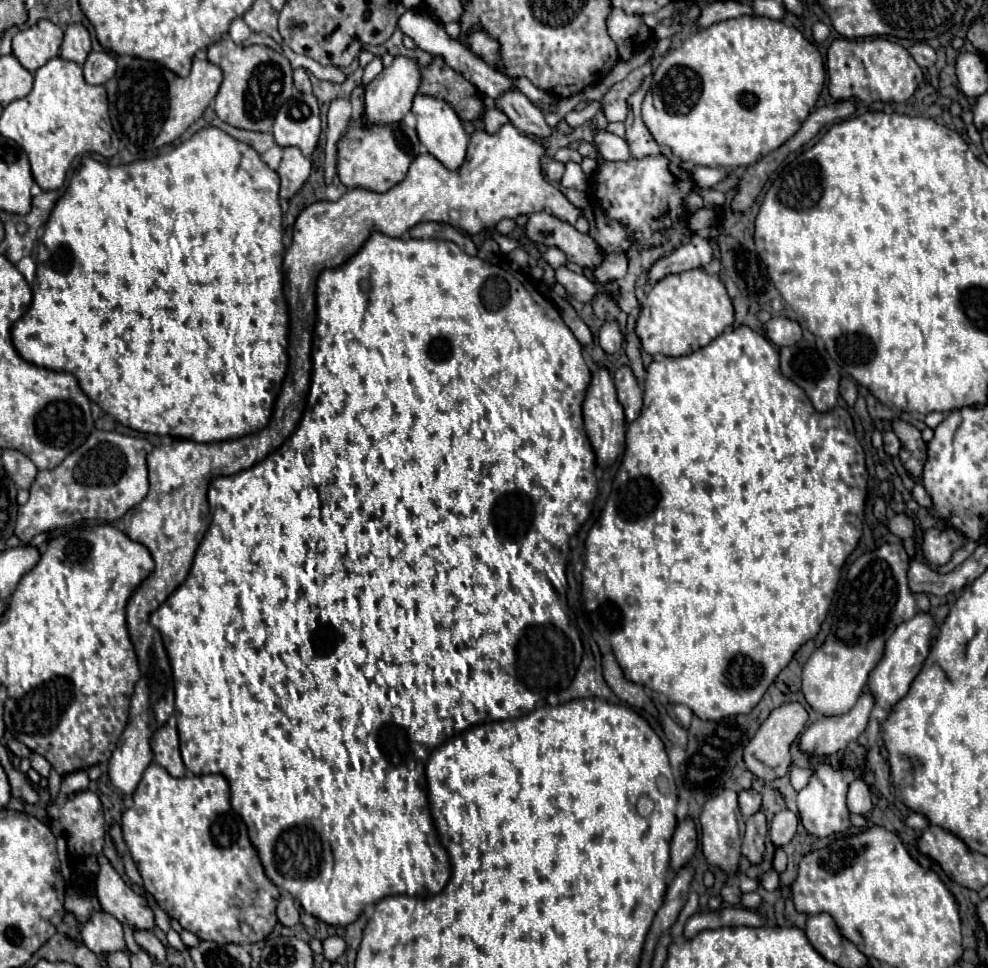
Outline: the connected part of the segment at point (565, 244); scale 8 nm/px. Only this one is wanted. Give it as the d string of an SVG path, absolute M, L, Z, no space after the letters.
M536 212L528 216L526 234L534 244L556 246L566 254L570 262L590 270L606 258L606 252L590 234L582 234L568 222L562 222L546 212Z

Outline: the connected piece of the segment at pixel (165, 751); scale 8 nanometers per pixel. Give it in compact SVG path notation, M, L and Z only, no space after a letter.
M168 724L164 728L160 728L160 732L156 732L156 736L152 738L152 750L154 750L156 764L166 768L170 772L170 776L180 778L186 774L186 766L180 756L176 728L172 728Z

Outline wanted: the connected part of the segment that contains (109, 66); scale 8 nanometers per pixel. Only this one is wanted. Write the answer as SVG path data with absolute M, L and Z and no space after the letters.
M90 52L84 62L84 78L88 84L106 84L116 74L116 60L108 52Z

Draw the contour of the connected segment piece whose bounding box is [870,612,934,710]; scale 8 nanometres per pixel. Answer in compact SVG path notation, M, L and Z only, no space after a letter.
M924 612L924 614L916 614L914 618L898 624L896 632L888 638L880 664L870 672L870 690L876 696L878 706L884 706L890 710L900 698L906 696L912 680L918 676L918 672L930 652L932 630L934 630L934 618L930 612Z

